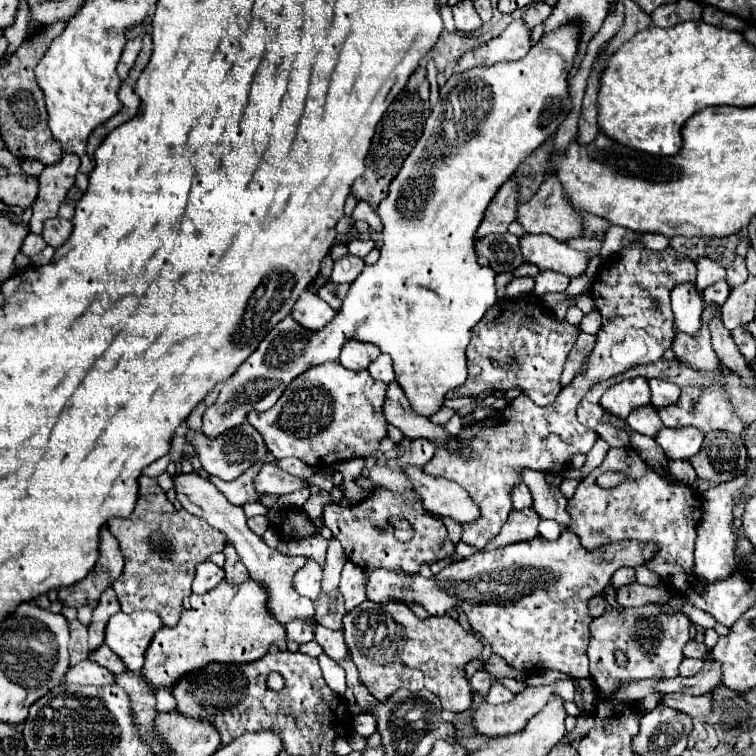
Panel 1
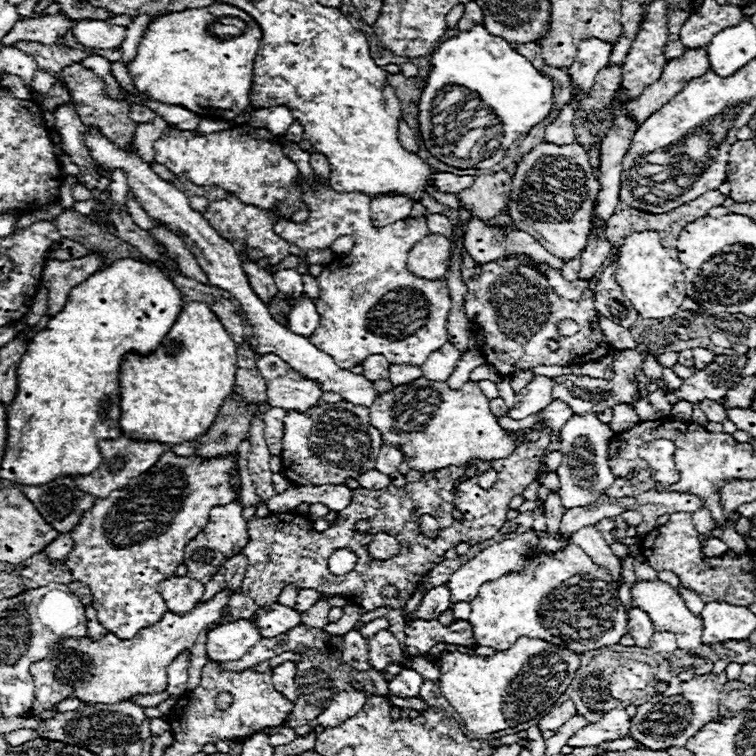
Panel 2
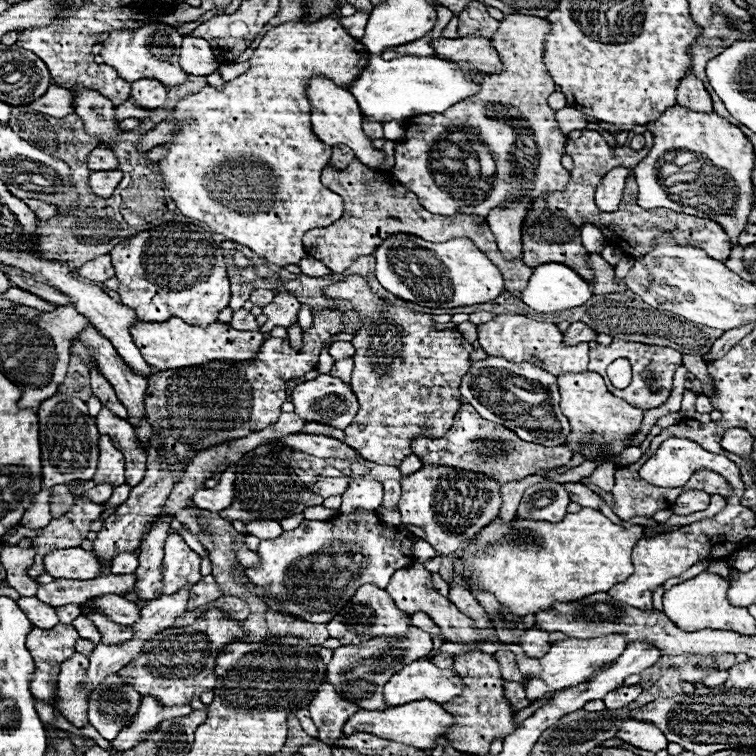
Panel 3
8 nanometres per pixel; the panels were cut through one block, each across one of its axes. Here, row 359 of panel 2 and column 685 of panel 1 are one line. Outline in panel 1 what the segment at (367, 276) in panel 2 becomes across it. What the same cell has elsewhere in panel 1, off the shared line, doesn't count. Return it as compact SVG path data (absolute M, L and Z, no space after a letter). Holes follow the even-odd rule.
M706 306L702 312L702 330L698 330L698 334L690 336L690 334L676 332L674 336L672 350L676 354L676 360L686 364L692 370L700 370L700 372L726 370L722 362L718 362L718 356L714 354L710 334L708 334L708 322L714 318L714 314L716 310L712 306ZM714 382L712 388L698 388L698 386L684 386L682 388L682 398L674 402L674 406L666 406L658 410L658 416L662 418L666 428L684 428L684 426L694 426L702 434L722 430L722 432L732 432L732 434L742 434L744 424L742 420L734 414L734 406L730 406L730 398L726 398L726 390L722 390L720 382Z

